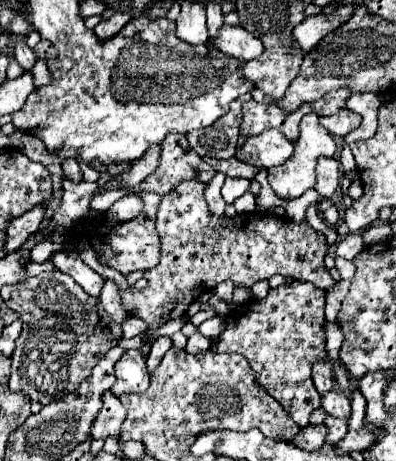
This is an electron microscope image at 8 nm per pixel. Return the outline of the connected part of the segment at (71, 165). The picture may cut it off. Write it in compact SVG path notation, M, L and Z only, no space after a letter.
M64 158L64 160L62 160L62 170L64 170L66 178L70 178L72 182L80 182L80 180L82 180L82 172L80 172L80 168L78 168L76 158Z

